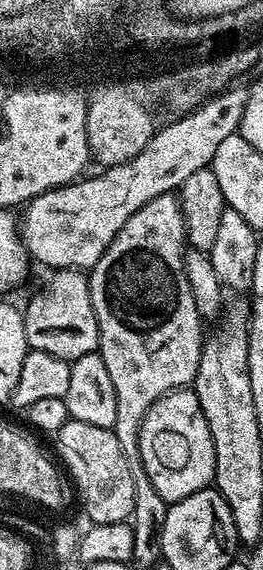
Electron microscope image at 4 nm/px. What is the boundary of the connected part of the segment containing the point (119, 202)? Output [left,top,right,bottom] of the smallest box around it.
[20,86,247,270]

